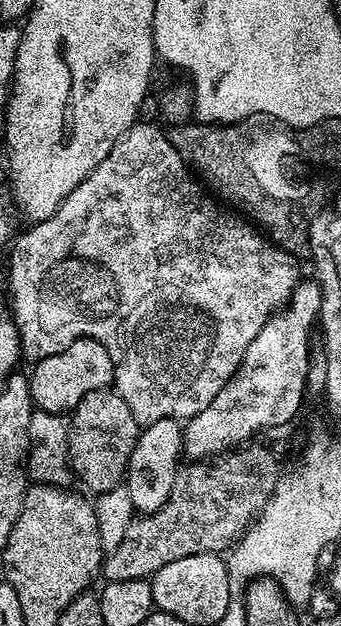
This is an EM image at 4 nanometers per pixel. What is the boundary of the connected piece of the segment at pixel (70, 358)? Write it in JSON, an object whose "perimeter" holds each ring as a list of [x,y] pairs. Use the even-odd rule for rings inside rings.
{"perimeter":[[[78,339],[73,345],[65,345],[61,353],[38,360],[29,372],[31,402],[40,411],[63,415],[75,410],[85,393],[106,391],[114,384],[115,370],[109,357],[109,349],[95,339]]]}

